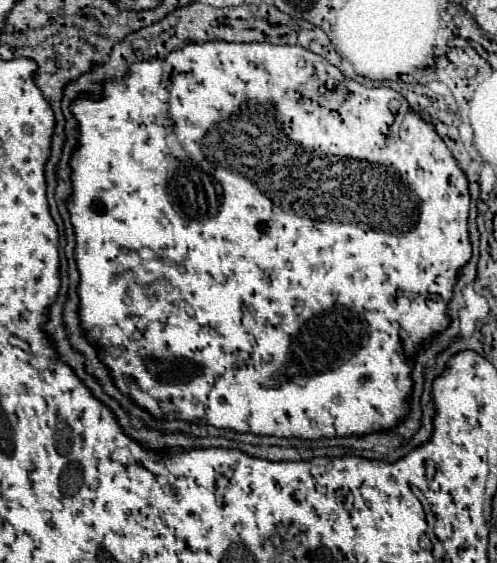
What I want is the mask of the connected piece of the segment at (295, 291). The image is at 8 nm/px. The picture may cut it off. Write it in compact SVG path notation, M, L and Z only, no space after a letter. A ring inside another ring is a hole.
M217 40L205 44L187 44L171 52L165 60L145 60L133 64L129 68L129 76L123 82L105 82L101 100L81 96L71 106L81 130L79 148L71 160L73 196L67 202L77 238L75 262L81 274L77 288L81 298L81 324L85 334L93 334L93 342L101 346L101 360L111 368L117 388L125 394L133 394L133 400L157 418L169 416L237 432L285 438L297 436L311 440L321 436L361 436L379 432L383 428L393 428L405 418L409 410L407 396L411 394L413 386L413 354L421 342L449 326L447 304L453 296L457 272L471 258L467 230L467 176L461 172L451 152L437 136L433 124L427 124L415 112L411 112L405 98L391 88L365 88L349 80L349 94L343 98L337 110L327 110L317 100L301 98L299 88L309 82L313 62L323 62L323 58L301 46L277 46L267 42L237 44ZM391 100L401 102L403 122L399 126L399 138L389 138L389 128L393 124L393 114L389 112ZM141 248L151 248L157 252L157 256L161 254L171 258L179 268L167 266L161 260L139 258L137 252ZM401 330L413 344L409 352L409 364L407 350L401 344Z

